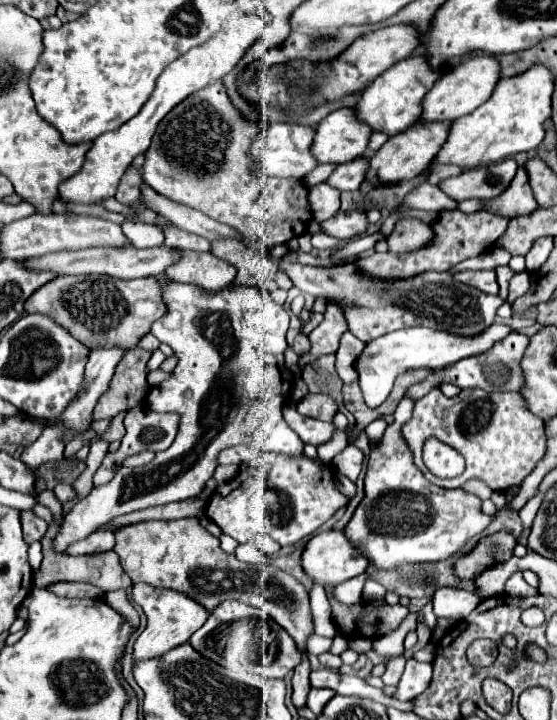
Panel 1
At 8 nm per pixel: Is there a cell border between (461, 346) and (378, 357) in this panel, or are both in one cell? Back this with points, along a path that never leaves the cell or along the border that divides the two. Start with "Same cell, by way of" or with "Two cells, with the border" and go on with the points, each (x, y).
Same cell, by way of (419, 353)

